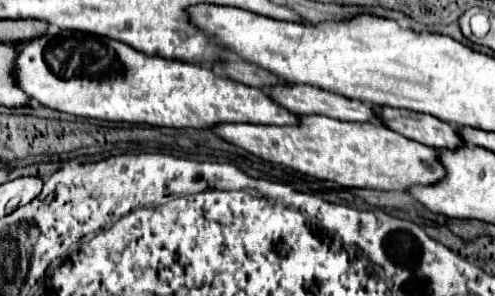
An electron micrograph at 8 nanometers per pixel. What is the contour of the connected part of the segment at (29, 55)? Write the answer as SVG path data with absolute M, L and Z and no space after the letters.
M56 33L32 39L24 49L18 51L16 83L32 99L40 101L44 107L64 111L78 117L102 119L102 121L126 121L154 127L194 127L194 129L212 129L220 123L254 123L254 125L298 125L300 117L286 107L270 99L268 93L232 79L214 75L206 67L164 59L148 57L126 43L106 39L92 33Z

